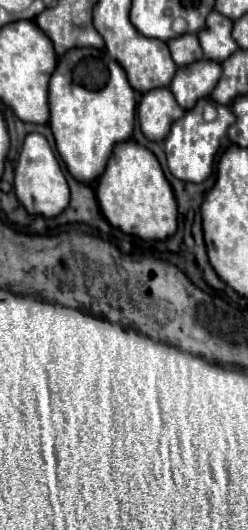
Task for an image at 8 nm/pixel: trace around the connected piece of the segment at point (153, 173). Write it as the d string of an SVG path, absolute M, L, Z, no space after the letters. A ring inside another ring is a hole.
M134 140L114 146L106 170L98 178L96 198L108 222L144 240L164 240L176 232L176 200L158 158Z

